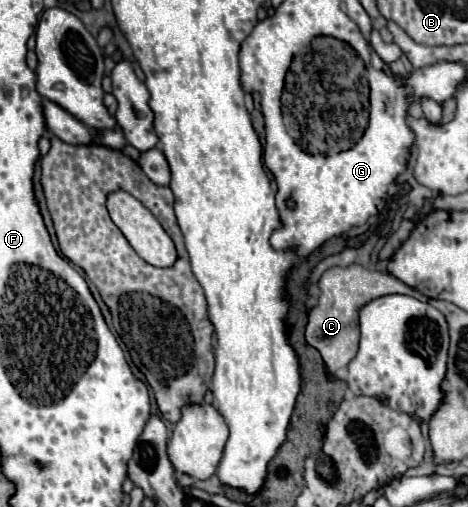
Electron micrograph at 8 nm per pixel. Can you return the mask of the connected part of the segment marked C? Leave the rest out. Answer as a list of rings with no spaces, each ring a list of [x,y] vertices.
[[[352,264],[352,266],[334,266],[328,268],[322,278],[318,280],[318,288],[320,288],[320,296],[318,296],[318,304],[314,308],[310,308],[308,312],[308,324],[304,330],[304,338],[306,344],[316,348],[322,354],[322,360],[326,364],[326,370],[330,374],[334,374],[340,368],[346,368],[350,364],[350,360],[356,356],[358,352],[358,338],[360,338],[360,330],[358,330],[358,310],[380,296],[386,294],[406,294],[406,296],[414,296],[418,300],[428,300],[426,296],[418,294],[418,290],[406,286],[404,282],[400,282],[398,278],[394,278],[388,272],[378,272],[378,270],[368,270],[364,266]]]

